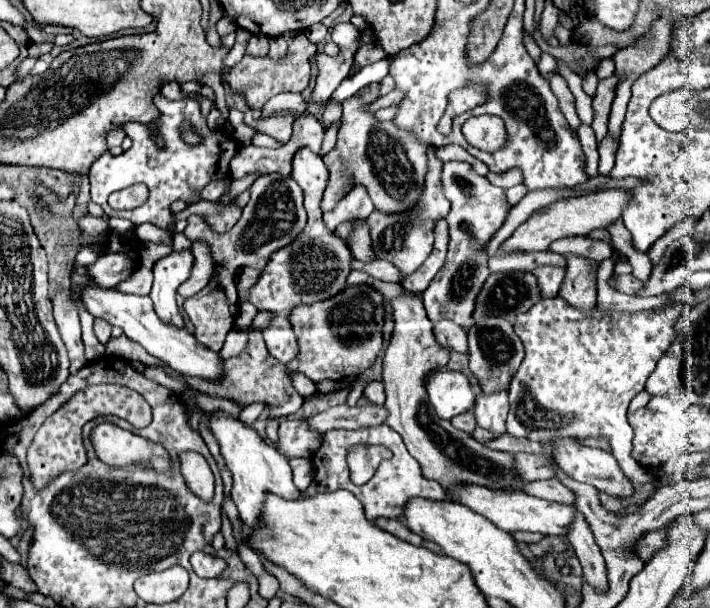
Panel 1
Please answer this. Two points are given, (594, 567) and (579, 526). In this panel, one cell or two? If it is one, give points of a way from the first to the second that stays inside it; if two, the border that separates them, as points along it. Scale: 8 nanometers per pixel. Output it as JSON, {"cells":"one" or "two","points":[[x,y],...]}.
{"cells":"one","points":[[597,563],[584,549]]}

